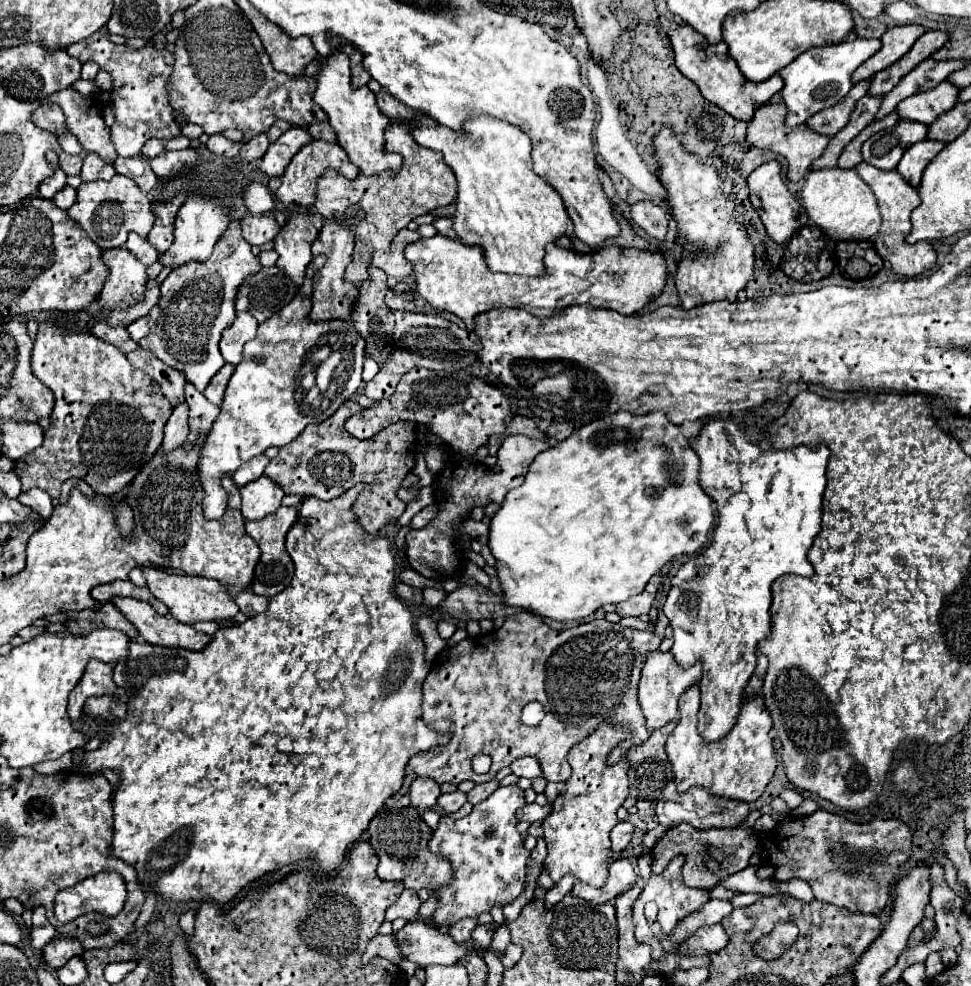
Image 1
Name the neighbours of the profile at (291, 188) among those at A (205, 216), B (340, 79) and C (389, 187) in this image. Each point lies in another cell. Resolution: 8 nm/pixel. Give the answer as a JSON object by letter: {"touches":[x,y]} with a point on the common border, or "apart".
{"A":"apart","B":{"touches":[347,157]},"C":{"touches":[321,177]}}

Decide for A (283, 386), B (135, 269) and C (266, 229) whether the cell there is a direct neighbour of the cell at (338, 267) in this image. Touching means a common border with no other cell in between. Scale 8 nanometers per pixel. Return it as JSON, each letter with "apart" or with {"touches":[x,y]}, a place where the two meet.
{"A":{"touches":[312,294]},"B":"apart","C":"apart"}

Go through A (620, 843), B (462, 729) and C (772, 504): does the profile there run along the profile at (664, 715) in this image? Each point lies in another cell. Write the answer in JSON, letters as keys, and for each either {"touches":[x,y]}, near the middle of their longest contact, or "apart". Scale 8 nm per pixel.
{"A":"apart","B":{"touches":[637,691]},"C":{"touches":[689,667]}}

